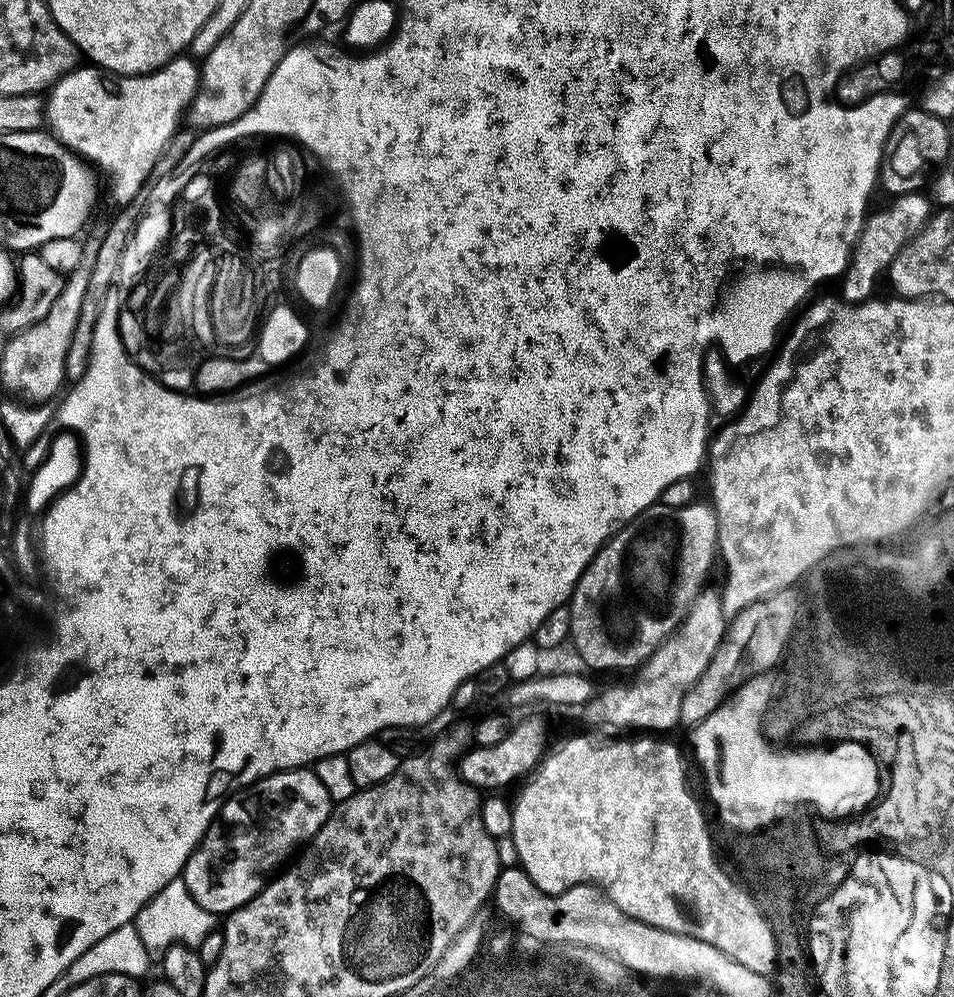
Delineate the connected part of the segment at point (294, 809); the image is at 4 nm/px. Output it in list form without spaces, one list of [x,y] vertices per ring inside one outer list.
[[[308,768],[275,772],[231,793],[182,873],[198,906],[213,914],[227,914],[249,904],[264,889],[266,877],[293,855],[292,848],[299,849],[328,821],[333,807],[326,786]]]

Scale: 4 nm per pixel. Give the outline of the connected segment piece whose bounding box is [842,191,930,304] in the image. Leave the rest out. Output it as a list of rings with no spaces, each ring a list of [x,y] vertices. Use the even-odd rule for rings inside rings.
[[[919,191],[906,192],[895,197],[891,201],[893,204],[886,205],[881,212],[873,211],[865,219],[860,238],[856,241],[855,248],[851,249],[848,269],[842,277],[842,296],[847,303],[859,304],[860,301],[869,299],[873,295],[872,287],[875,286],[876,279],[879,276],[881,279],[887,273],[897,254],[924,229],[930,215],[930,207],[928,208],[927,198],[920,195]]]

